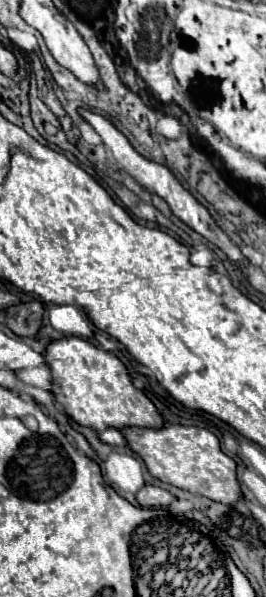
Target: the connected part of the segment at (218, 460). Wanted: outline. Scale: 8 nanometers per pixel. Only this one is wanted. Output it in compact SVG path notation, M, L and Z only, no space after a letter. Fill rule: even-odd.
M164 425L160 429L124 427L122 435L128 447L142 457L154 479L160 479L190 493L200 493L212 501L226 505L236 503L242 497L236 479L236 463L222 453L218 437L208 429L184 425Z

